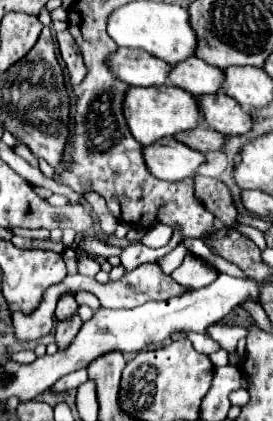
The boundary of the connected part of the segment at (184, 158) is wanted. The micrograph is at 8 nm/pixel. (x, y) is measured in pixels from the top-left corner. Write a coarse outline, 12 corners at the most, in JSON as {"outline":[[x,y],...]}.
{"outline":[[173,138],[145,146],[147,170],[161,180],[193,176],[205,162]]}

